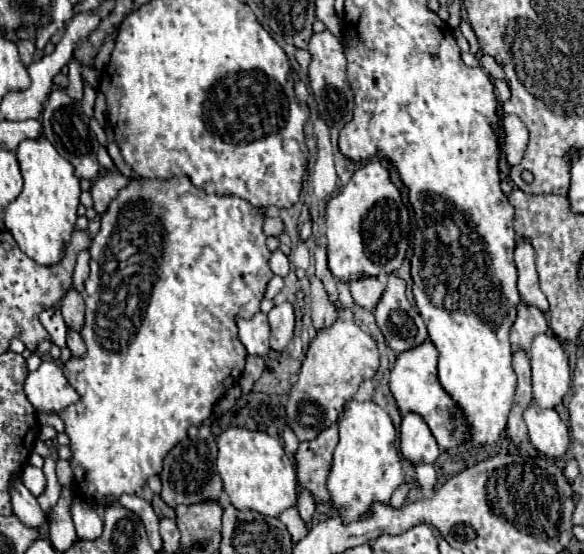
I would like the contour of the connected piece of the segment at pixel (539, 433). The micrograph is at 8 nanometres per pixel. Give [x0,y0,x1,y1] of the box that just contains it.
[524,405,568,459]

